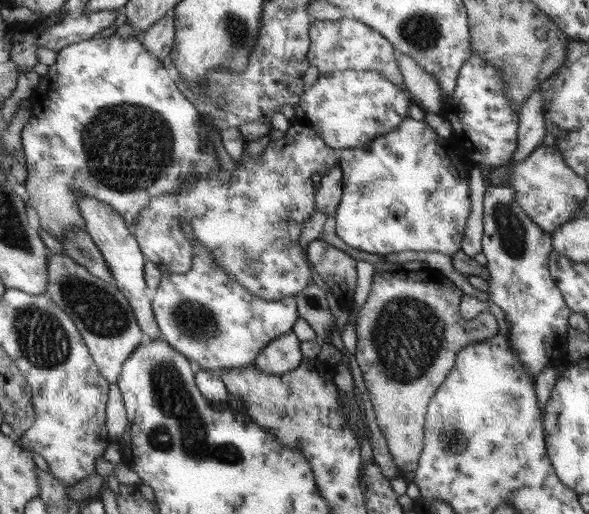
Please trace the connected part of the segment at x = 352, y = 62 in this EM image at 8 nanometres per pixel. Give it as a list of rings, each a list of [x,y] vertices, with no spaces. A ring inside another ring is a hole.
[[[341,18],[337,21],[312,20],[311,51],[309,64],[317,67],[319,73],[353,71],[375,71],[385,75],[389,82],[405,90],[404,77],[400,73],[397,50],[380,31],[374,30],[364,22]]]

